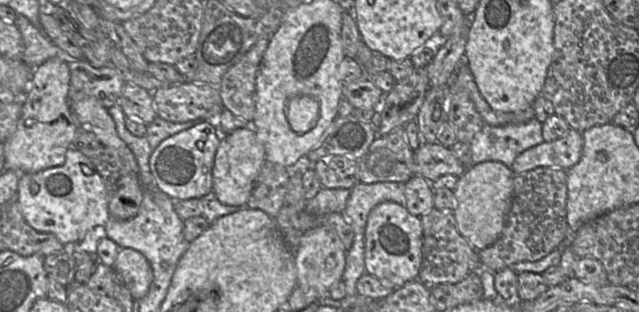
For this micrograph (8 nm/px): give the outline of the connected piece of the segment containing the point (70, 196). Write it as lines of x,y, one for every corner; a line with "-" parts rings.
71,148
66,152
63,165
21,174
18,205
33,229
55,235
65,247
75,247
90,229
105,226
109,219
107,192
102,177
89,158

